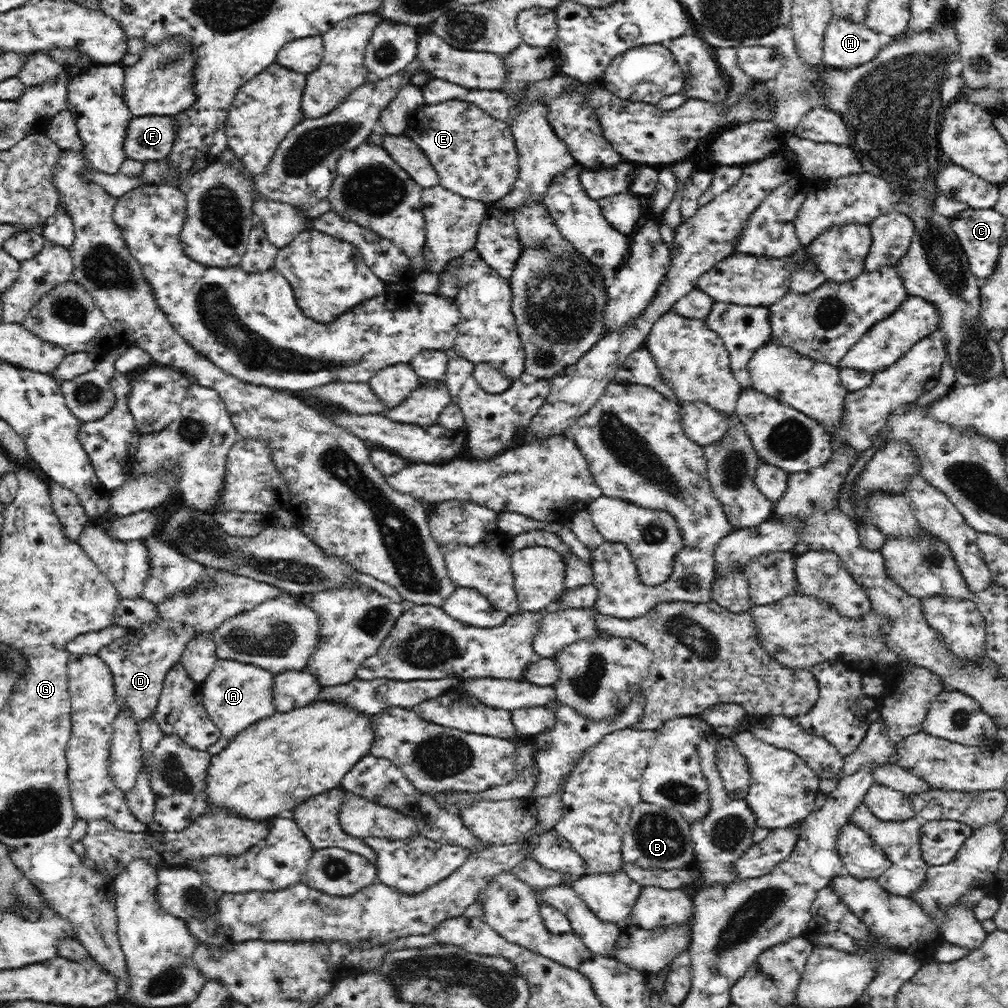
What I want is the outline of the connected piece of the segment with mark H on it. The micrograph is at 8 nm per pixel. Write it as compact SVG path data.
M834 13L827 24L823 38L823 67L853 67L864 64L880 50L879 35L867 28L863 22L851 21L838 13Z

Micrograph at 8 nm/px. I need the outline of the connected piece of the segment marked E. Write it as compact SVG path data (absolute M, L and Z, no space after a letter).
M456 99L424 104L408 117L403 134L429 158L444 188L486 203L497 202L512 191L519 164L510 127L474 103Z

